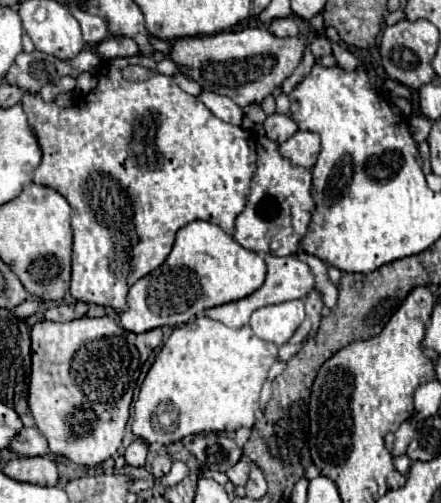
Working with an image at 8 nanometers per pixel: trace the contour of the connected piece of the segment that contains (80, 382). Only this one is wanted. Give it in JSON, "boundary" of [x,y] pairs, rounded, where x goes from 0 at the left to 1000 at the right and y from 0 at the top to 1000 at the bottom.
{"boundary":[[[243,626],[220,634],[184,630],[156,642],[93,638],[75,646],[66,813],[79,845],[111,877],[111,897],[193,928],[256,909],[283,865],[320,730],[365,678],[370,654],[342,654],[311,670],[274,654]]]}

